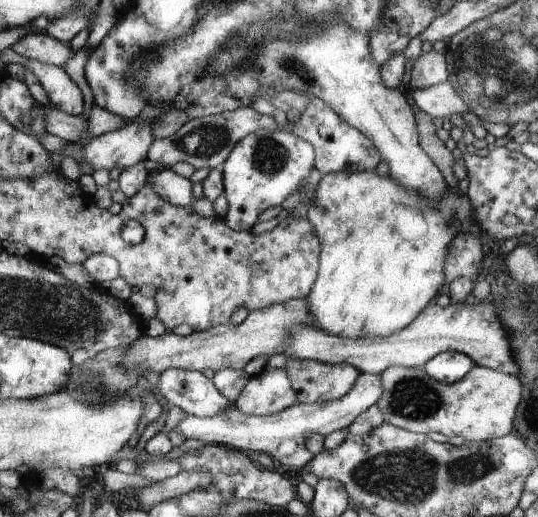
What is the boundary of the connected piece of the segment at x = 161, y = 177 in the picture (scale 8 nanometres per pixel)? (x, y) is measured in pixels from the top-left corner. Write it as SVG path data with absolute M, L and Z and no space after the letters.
M175 168L157 169L147 175L145 185L151 185L151 189L167 203L179 207L189 207L193 203L193 189L189 178L181 177Z

